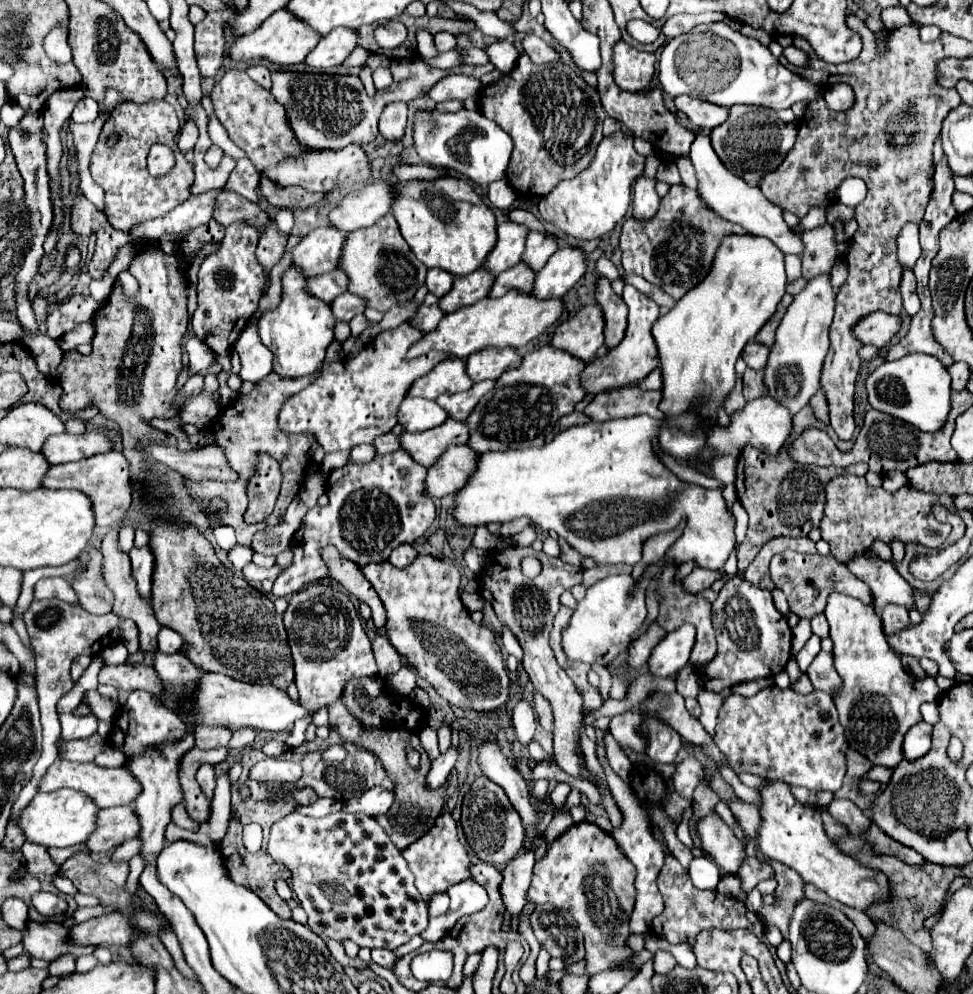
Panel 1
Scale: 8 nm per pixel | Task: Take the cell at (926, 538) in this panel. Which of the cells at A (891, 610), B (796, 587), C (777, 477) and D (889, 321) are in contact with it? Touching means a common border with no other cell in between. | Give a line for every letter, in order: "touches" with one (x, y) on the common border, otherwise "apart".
A: apart
B: touches (837, 559)
C: touches (826, 486)
D: apart

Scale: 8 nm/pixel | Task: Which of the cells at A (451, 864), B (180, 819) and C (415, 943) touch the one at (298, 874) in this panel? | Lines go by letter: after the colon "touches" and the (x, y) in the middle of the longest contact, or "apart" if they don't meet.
A: touches (413, 877)
B: apart
C: touches (407, 941)

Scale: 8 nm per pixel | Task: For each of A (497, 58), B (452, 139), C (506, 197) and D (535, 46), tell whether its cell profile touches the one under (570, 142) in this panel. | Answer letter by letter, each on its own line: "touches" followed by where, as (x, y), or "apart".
A: touches (513, 67)
B: touches (506, 133)
C: touches (511, 185)
D: touches (541, 63)

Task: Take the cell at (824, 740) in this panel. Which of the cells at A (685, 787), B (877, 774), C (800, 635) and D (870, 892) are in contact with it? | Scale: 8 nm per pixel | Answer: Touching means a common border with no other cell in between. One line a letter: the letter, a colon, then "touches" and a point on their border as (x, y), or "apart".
A: apart
B: apart
C: apart
D: touches (780, 781)

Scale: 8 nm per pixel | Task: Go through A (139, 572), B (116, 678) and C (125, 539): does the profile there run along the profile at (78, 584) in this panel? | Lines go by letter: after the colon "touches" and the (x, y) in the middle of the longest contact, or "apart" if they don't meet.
A: apart
B: apart
C: apart

